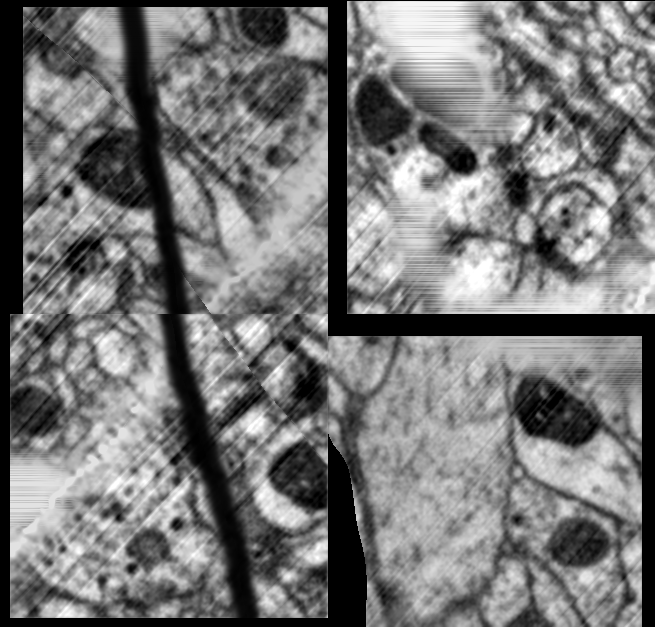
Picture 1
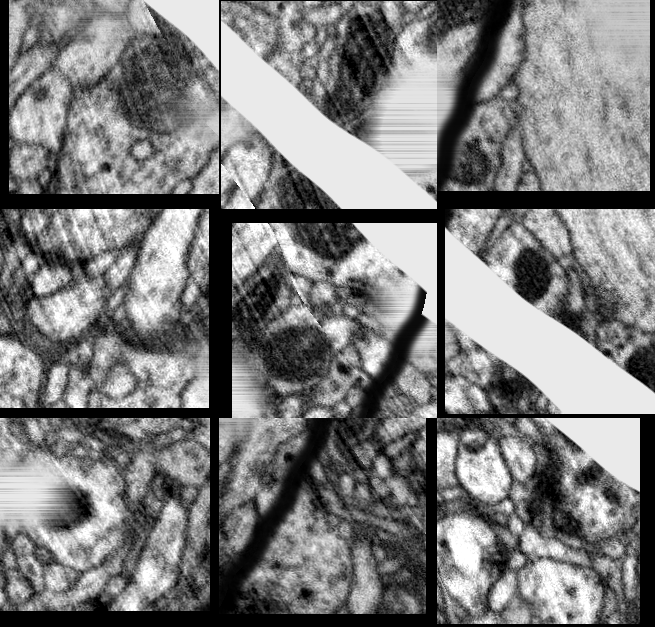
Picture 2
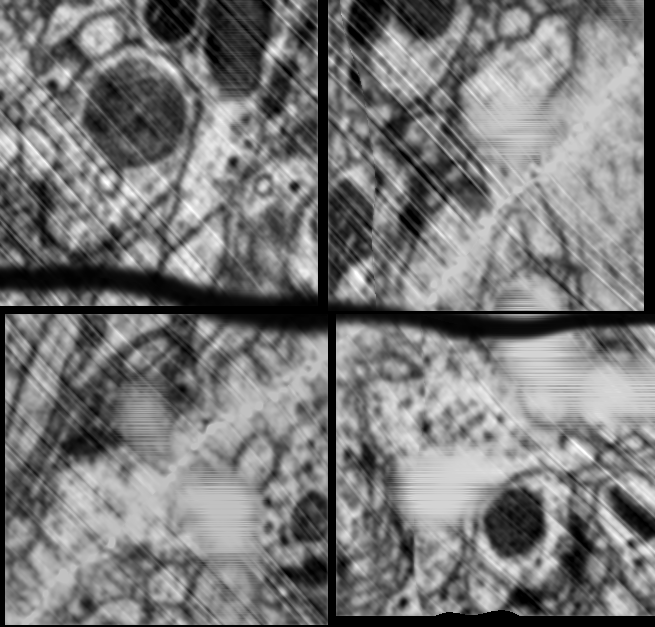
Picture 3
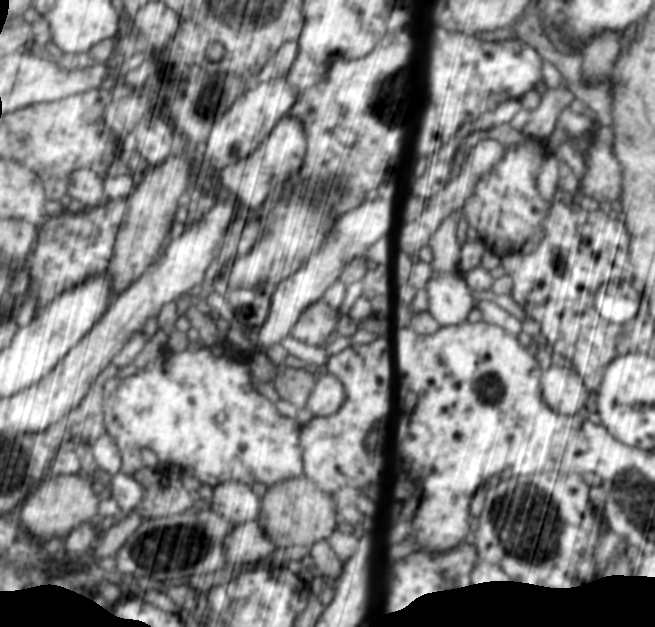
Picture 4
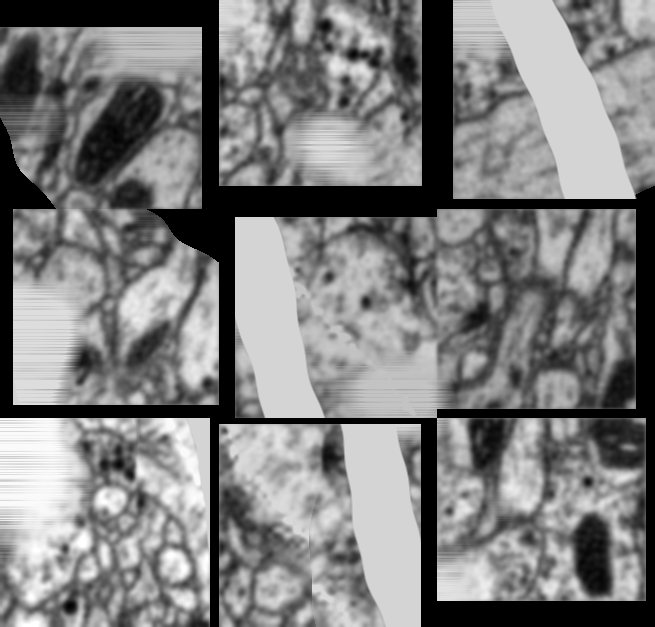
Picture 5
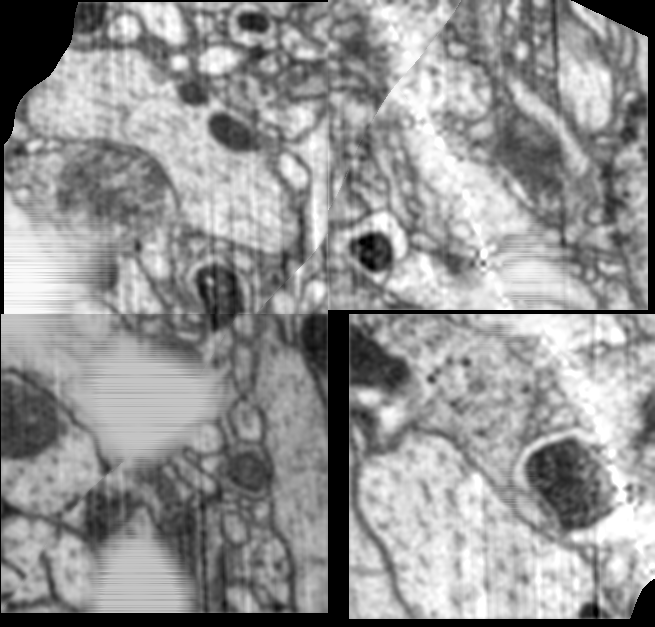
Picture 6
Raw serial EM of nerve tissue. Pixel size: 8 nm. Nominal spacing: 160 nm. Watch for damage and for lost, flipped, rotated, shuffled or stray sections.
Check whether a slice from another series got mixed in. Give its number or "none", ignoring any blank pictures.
6

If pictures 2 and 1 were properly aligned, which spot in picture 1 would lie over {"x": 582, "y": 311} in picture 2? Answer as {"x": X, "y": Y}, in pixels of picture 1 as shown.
{"x": 510, "y": 25}

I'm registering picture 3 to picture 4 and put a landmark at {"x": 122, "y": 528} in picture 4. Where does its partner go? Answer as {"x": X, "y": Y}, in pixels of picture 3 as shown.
{"x": 74, "y": 617}

